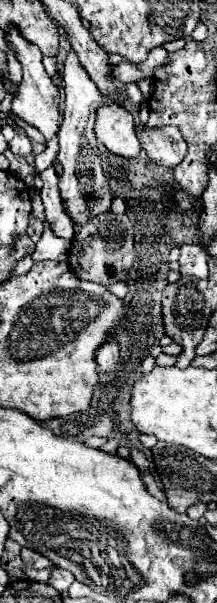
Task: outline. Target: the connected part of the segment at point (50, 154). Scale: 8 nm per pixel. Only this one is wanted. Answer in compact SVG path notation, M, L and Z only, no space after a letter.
M54 137L47 143L46 149L40 153L40 155L36 155L36 159L34 159L34 165L36 165L36 171L40 173L40 171L44 171L44 169L48 169L52 163L54 163L54 159L56 159L59 144L58 137Z

